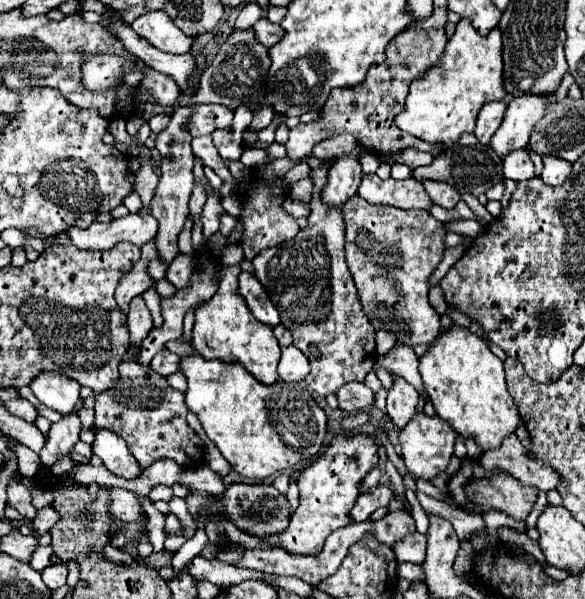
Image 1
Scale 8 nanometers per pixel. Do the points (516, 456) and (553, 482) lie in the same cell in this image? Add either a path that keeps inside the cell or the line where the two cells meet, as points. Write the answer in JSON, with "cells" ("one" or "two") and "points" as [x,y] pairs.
{"cells":"one","points":[[532,465]]}

